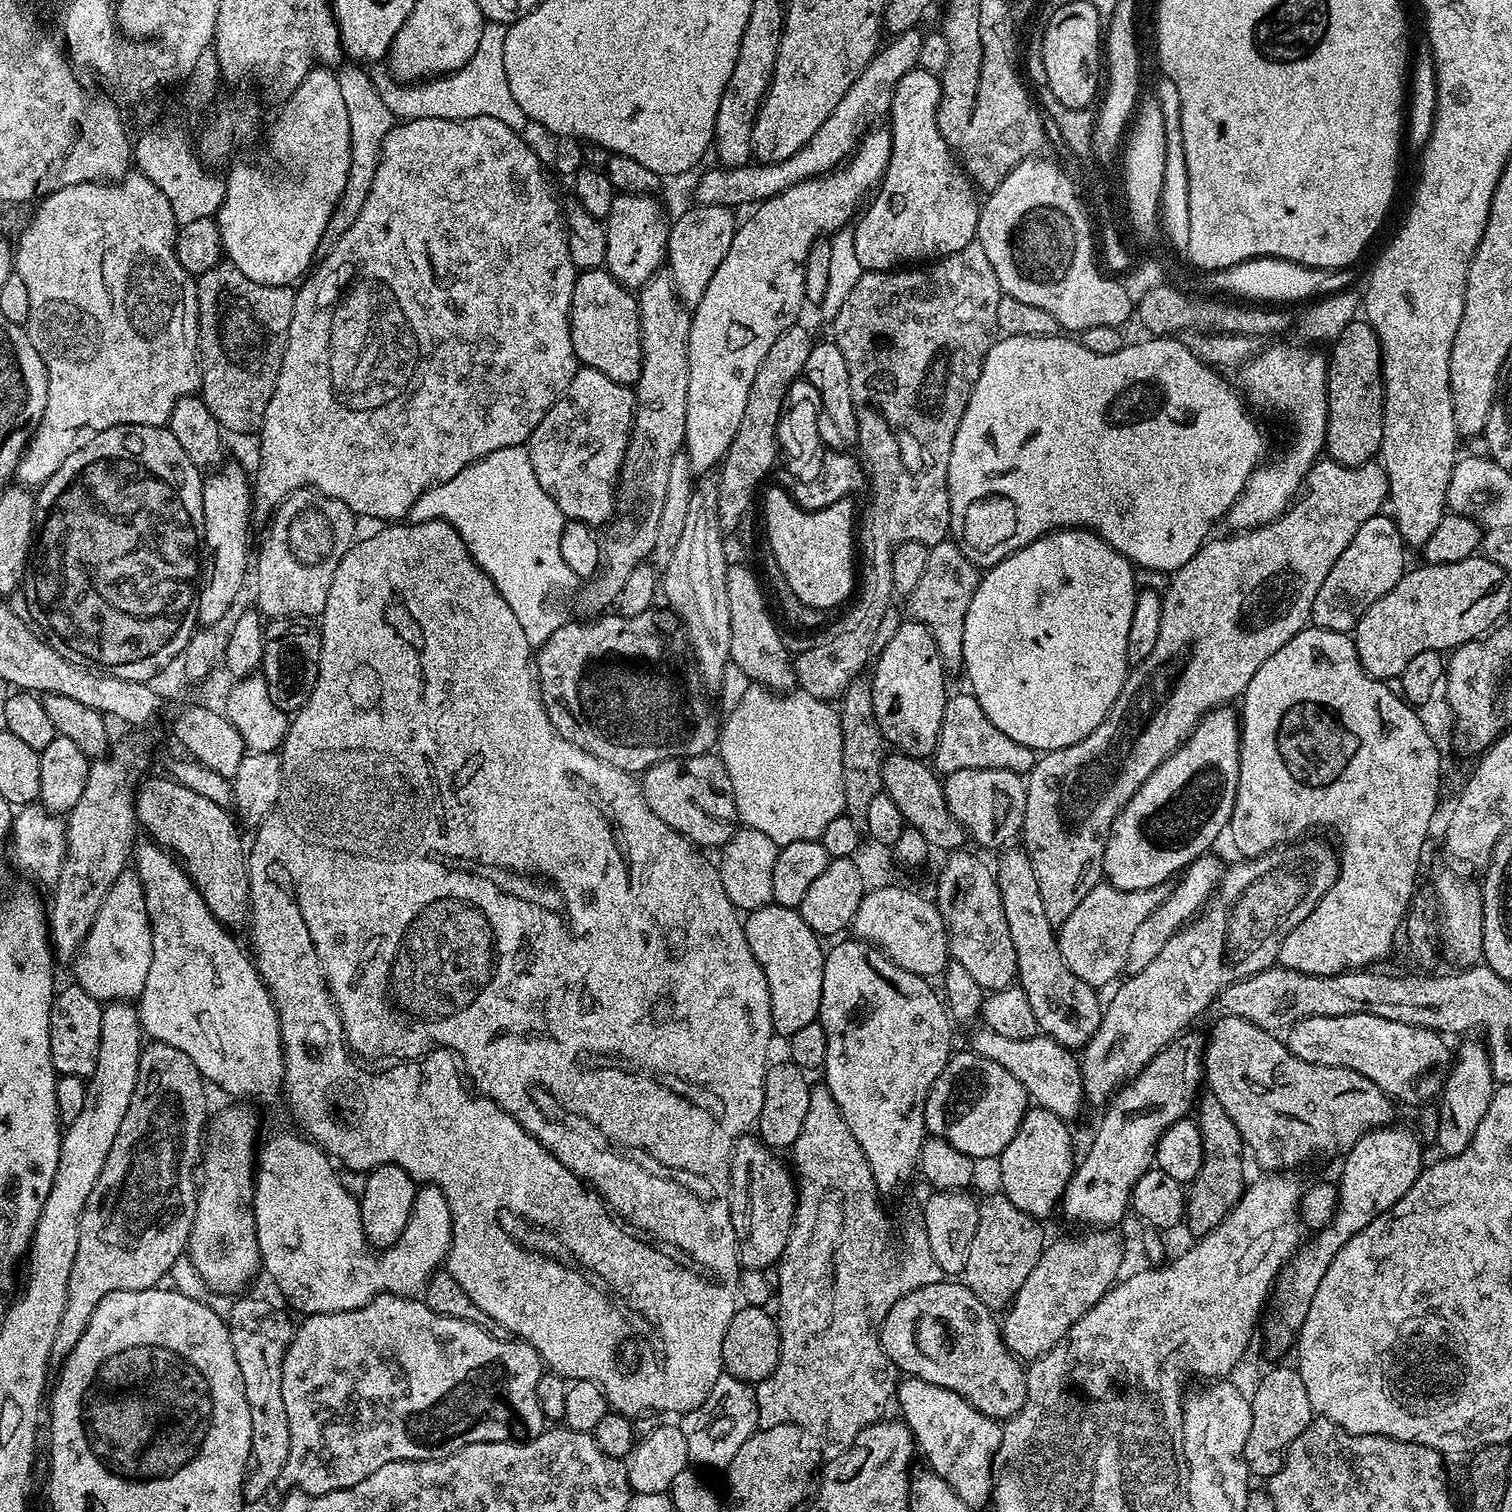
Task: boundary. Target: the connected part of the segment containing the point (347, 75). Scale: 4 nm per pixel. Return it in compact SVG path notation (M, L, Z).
M344 62L337 67L335 73L341 89L341 95L343 95L343 101L345 101L345 107L347 107L350 125L351 166L343 194L341 194L338 205L332 212L322 236L322 244L327 247L332 247L338 242L338 239L342 238L344 231L344 204L346 204L346 226L349 227L353 223L354 214L360 208L362 200L356 200L352 204L352 196L354 196L354 192L360 192L360 184L373 182L381 144L385 140L386 134L396 124L395 117L380 98L379 92L375 88L374 79L367 69L354 62Z

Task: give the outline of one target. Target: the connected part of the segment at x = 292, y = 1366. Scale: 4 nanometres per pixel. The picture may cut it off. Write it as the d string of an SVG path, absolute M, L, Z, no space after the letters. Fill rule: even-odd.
M388 1292L382 1293L358 1310L314 1314L304 1316L301 1321L292 1333L292 1341L282 1362L282 1402L286 1406L286 1422L290 1430L290 1454L286 1454L283 1479L289 1480L295 1491L311 1496L330 1494L334 1490L358 1486L362 1478L370 1478L370 1474L374 1474L378 1466L386 1466L386 1462L441 1460L474 1442L523 1442L541 1436L546 1430L542 1406L538 1406L537 1392L538 1378L546 1371L546 1365L540 1359L538 1350L534 1350L529 1344L513 1342L511 1339L499 1340L470 1322L434 1314L434 1310L425 1306L423 1299L392 1296Z

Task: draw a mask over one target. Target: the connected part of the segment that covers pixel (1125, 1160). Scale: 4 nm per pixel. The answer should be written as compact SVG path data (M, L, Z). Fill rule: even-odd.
M1181 1034L1176 1039L1171 1040L1168 1045L1153 1060L1149 1061L1148 1065L1141 1070L1137 1076L1132 1077L1127 1081L1113 1095L1112 1099L1108 1101L1106 1107L1103 1109L1104 1117L1100 1120L1100 1125L1096 1128L1096 1137L1092 1140L1092 1145L1088 1148L1088 1153L1084 1156L1084 1161L1077 1163L1072 1169L1072 1177L1064 1191L1064 1198L1062 1201L1062 1212L1065 1212L1072 1220L1081 1220L1082 1223L1088 1224L1084 1226L1112 1226L1115 1220L1120 1220L1124 1216L1124 1211L1127 1213L1130 1208L1130 1201L1132 1198L1132 1187L1138 1182L1138 1178L1142 1178L1142 1174L1146 1174L1149 1168L1153 1167L1154 1157L1156 1155L1156 1144L1160 1140L1160 1135L1168 1129L1174 1122L1185 1119L1193 1111L1194 1105L1197 1103L1198 1097L1202 1092L1202 1081L1205 1079L1204 1074L1204 1050L1205 1045L1196 1036L1188 1036L1192 1034Z

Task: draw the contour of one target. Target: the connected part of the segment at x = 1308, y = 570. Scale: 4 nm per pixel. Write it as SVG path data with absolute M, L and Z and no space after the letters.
M1317 459L1312 469L1308 471L1308 475L1304 477L1304 486L1298 498L1293 499L1291 506L1280 515L1280 519L1272 521L1271 524L1264 524L1261 528L1250 528L1237 531L1235 534L1228 534L1232 536L1224 536L1221 540L1209 539L1198 550L1198 554L1194 554L1194 558L1190 558L1190 562L1186 562L1186 566L1171 573L1168 589L1162 594L1164 601L1162 627L1158 630L1158 642L1154 642L1154 650L1150 650L1150 658L1146 658L1129 671L1114 706L1110 706L1104 721L1086 739L1069 748L1059 748L1053 752L1043 753L1037 759L1031 772L1027 773L1026 814L1022 829L1022 847L1028 853L1030 866L1034 866L1034 878L1038 878L1038 894L1042 894L1042 902L1046 906L1046 918L1050 918L1053 926L1064 924L1066 918L1070 914L1074 914L1074 906L1078 906L1078 902L1082 902L1082 898L1086 898L1086 894L1090 894L1090 890L1094 890L1094 886L1101 883L1100 867L1104 863L1104 842L1108 839L1108 832L1112 828L1114 818L1118 818L1118 814L1126 806L1126 802L1130 802L1130 798L1134 798L1134 794L1140 789L1142 782L1146 782L1146 778L1153 770L1159 764L1163 764L1164 759L1187 740L1190 733L1195 730L1201 716L1205 716L1214 708L1231 705L1233 703L1231 700L1235 696L1236 699L1243 697L1246 686L1258 670L1258 666L1262 666L1262 662L1266 662L1266 658L1270 658L1270 654L1274 654L1274 650L1282 650L1282 646L1286 646L1286 642L1290 642L1290 638L1294 638L1294 634L1309 627L1314 598L1318 594L1318 590L1322 590L1322 582L1326 582L1326 574L1330 574L1334 562L1338 562L1338 558L1342 558L1342 550L1346 550L1346 546L1350 546L1354 534L1358 534L1358 526L1362 526L1362 522L1370 522L1370 518L1381 515L1383 508L1380 507L1383 504L1385 507L1388 499L1388 475L1383 464L1369 462L1360 464L1356 468L1348 468L1344 464L1338 463L1337 460Z

